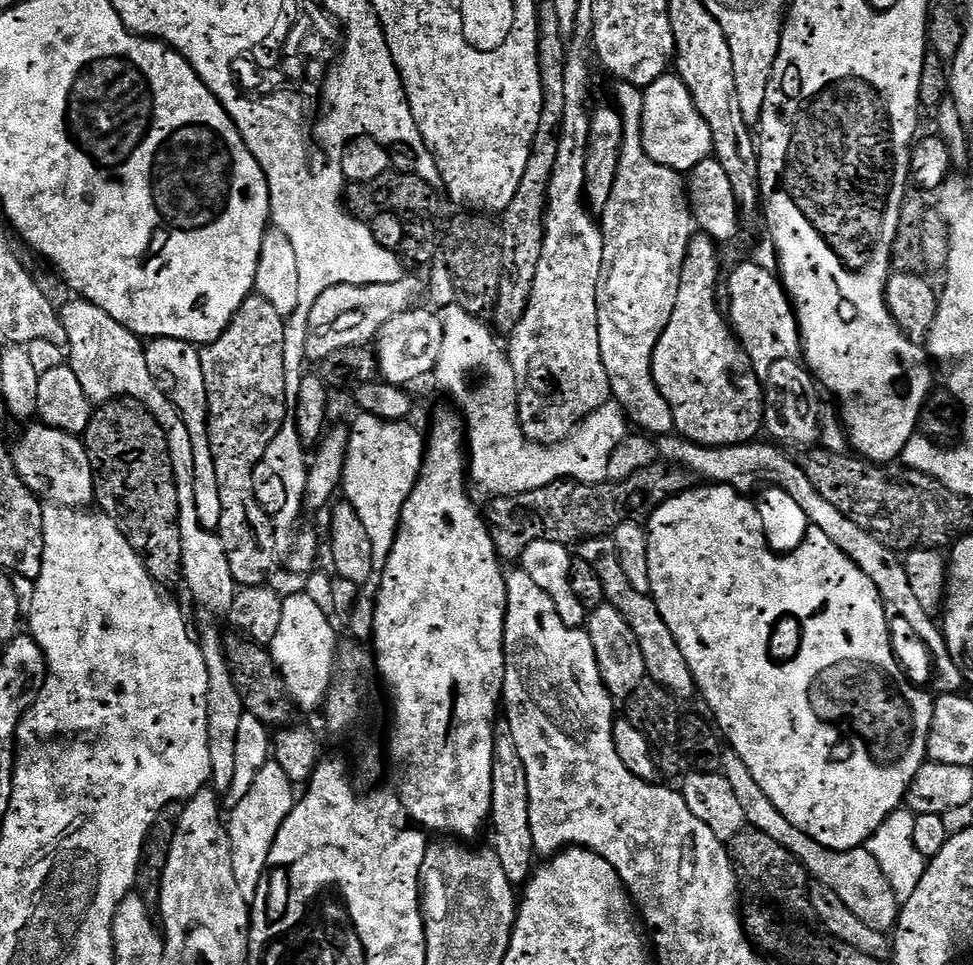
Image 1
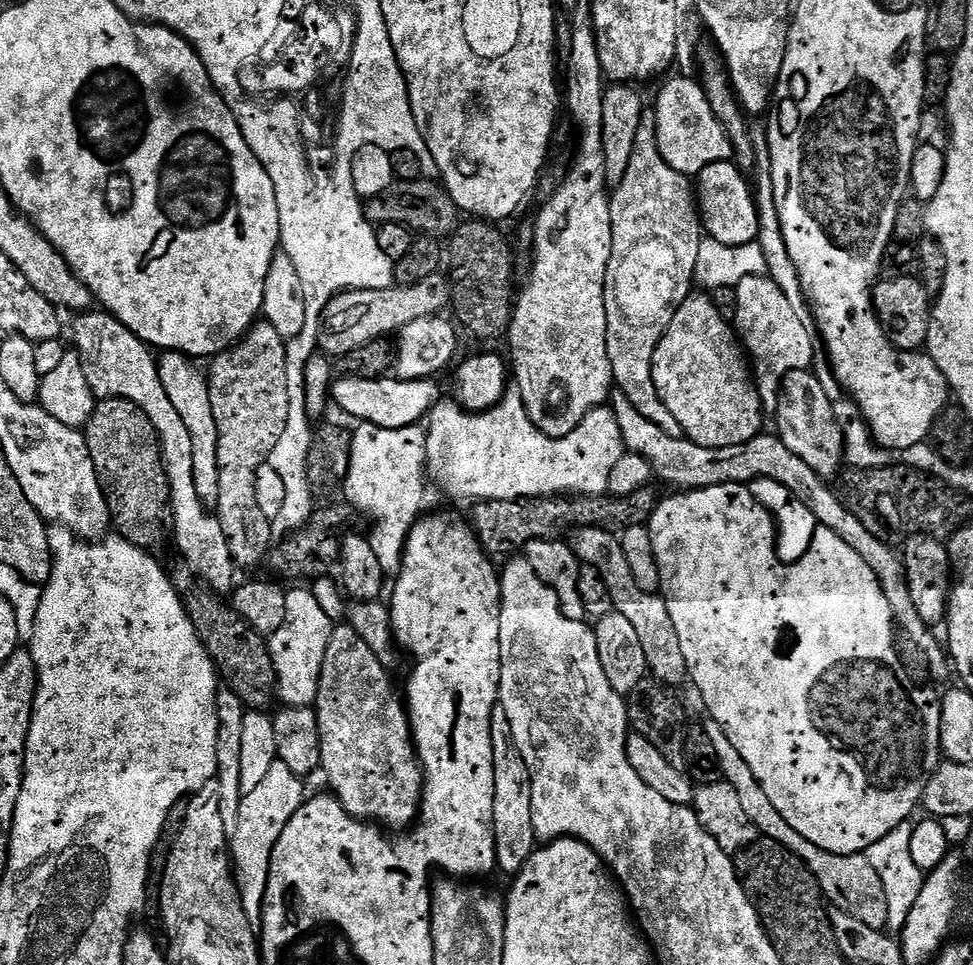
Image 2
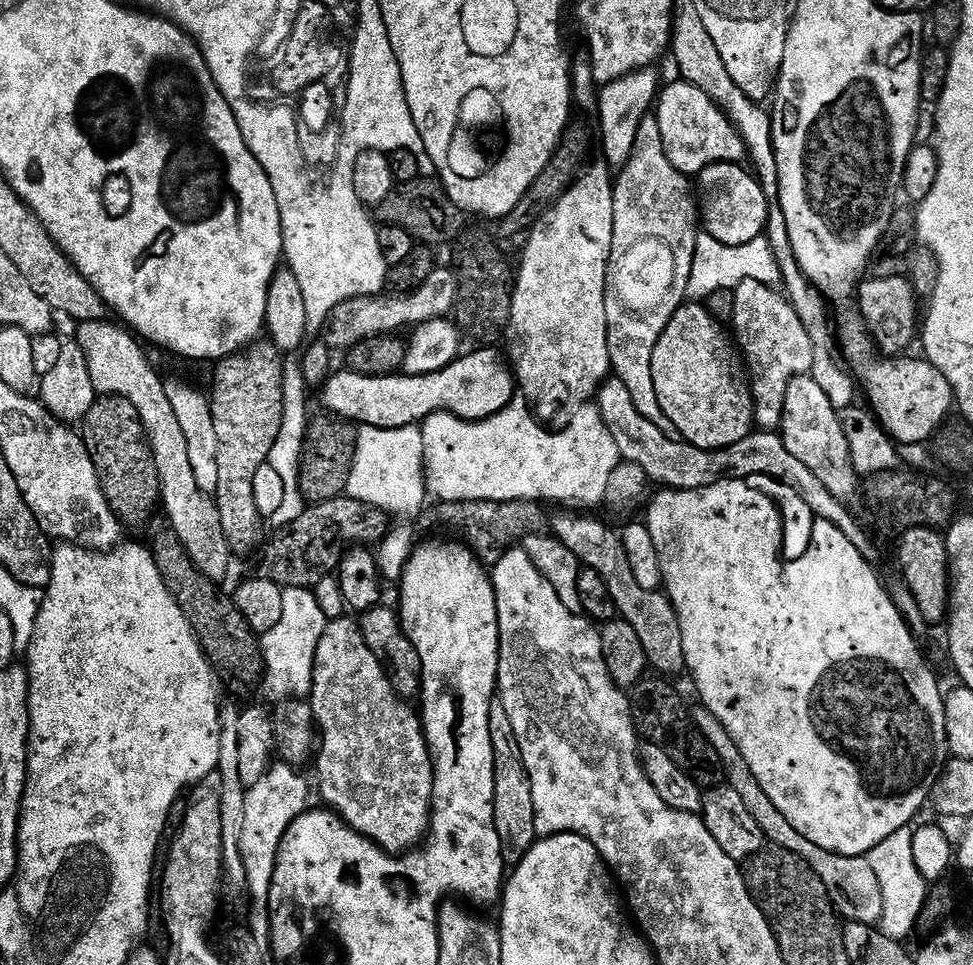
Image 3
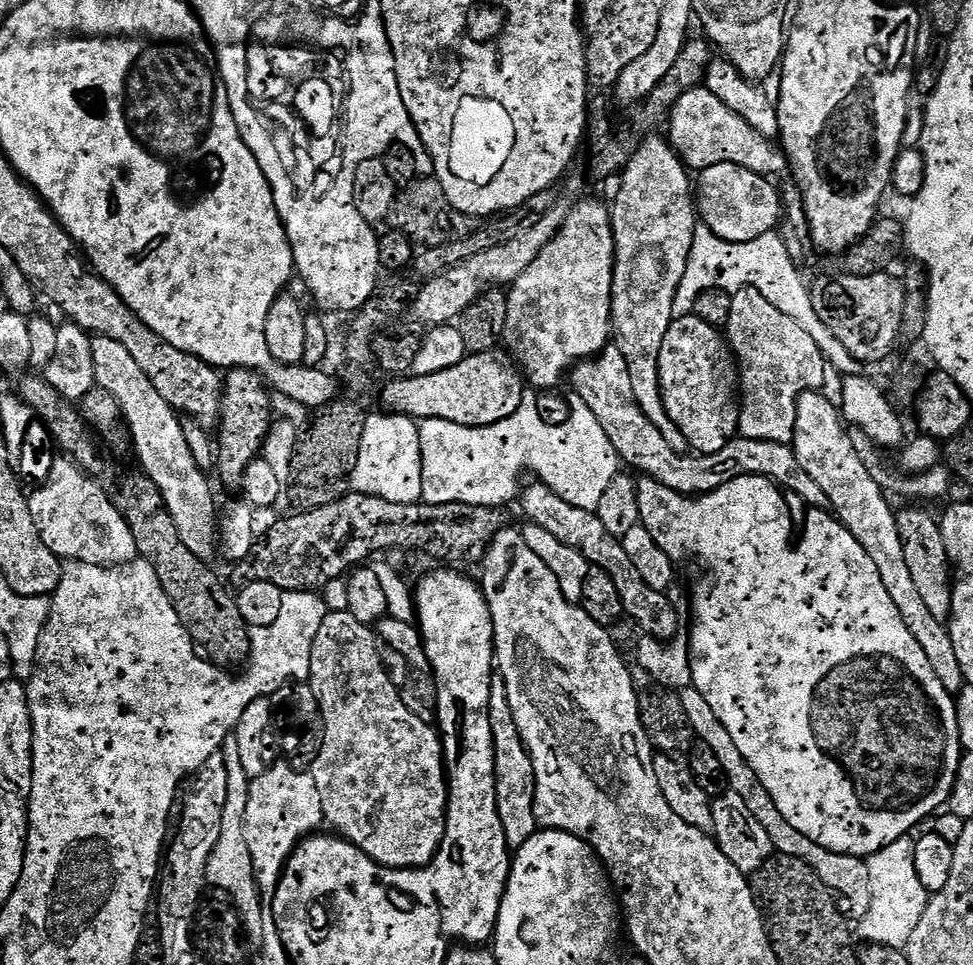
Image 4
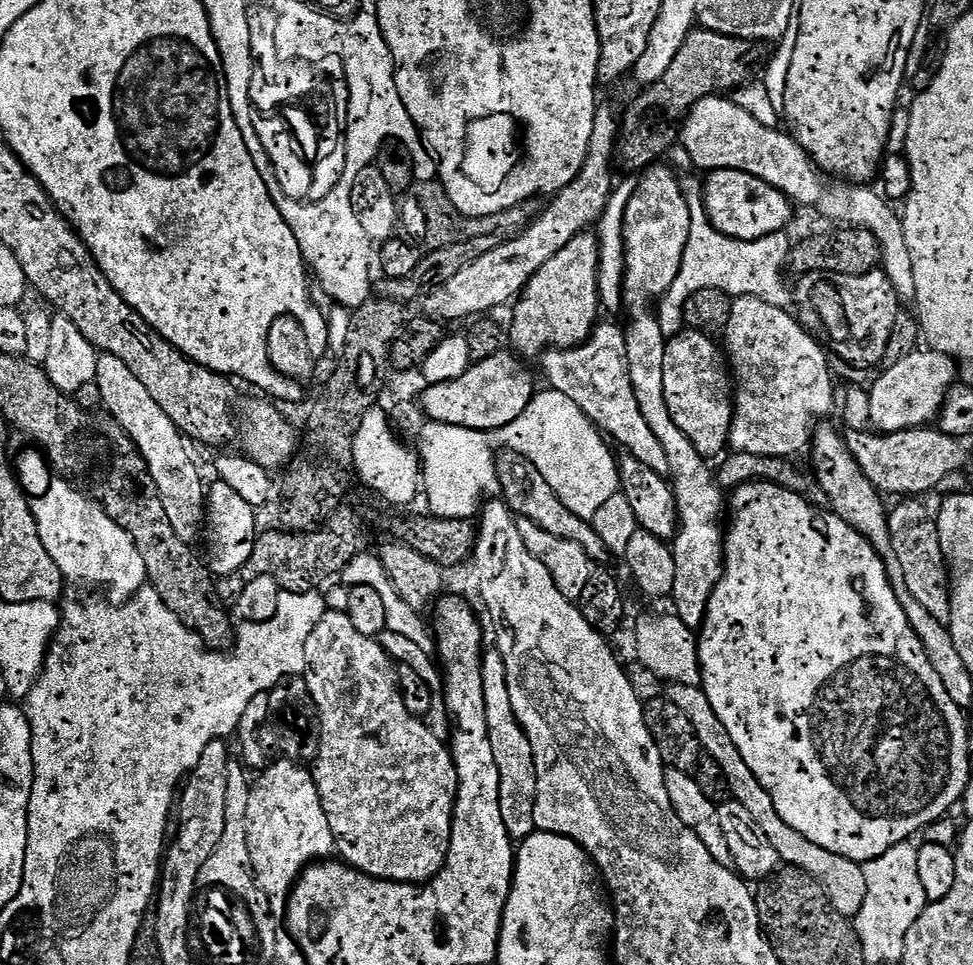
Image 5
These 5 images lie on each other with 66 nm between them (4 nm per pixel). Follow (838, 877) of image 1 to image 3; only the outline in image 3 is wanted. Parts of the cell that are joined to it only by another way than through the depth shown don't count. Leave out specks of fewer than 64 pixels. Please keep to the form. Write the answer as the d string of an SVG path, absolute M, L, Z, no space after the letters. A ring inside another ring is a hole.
M703 706L691 709L690 720L695 731L704 736L706 742L710 742L710 746L714 746L714 750L718 750L718 755L722 758L722 766L726 766L727 787L740 795L743 804L746 805L746 810L750 810L754 822L758 822L765 841L771 842L777 848L785 848L801 856L812 867L814 874L818 874L818 878L822 878L822 886L826 886L832 899L832 905L845 921L879 925L882 918L882 886L878 886L878 874L874 874L874 866L870 866L868 857L834 854L830 850L822 850L822 846L814 846L814 842L802 838L802 834L798 834L798 830L794 830L794 826L790 826L790 822L786 822L786 818L782 818L778 806L774 806L774 802L770 802L770 798L766 798L766 790L762 790L762 786L758 786L758 778L754 778L750 766L746 766L746 758L742 758L742 750L738 750L734 738L730 738L726 726L722 726L722 722L718 722L718 718L714 718L714 714L710 714L710 710Z

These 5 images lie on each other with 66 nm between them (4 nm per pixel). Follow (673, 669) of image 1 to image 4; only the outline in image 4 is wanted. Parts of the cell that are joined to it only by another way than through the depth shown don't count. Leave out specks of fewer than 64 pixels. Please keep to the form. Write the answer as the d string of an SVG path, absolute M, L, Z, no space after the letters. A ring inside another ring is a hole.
M532 482L523 492L524 489L518 496L518 504L520 500L520 508L524 511L523 519L529 524L537 524L542 530L550 530L550 534L554 534L558 542L566 542L566 546L581 552L591 567L606 570L622 598L625 617L629 621L632 619L644 631L645 637L667 642L677 635L676 627L679 626L680 620L676 617L671 602L667 600L669 597L658 590L650 590L650 586L646 586L646 582L638 578L634 562L630 562L623 543L606 531L595 512L570 506L570 502L566 502L557 492L551 492L546 485L539 482Z

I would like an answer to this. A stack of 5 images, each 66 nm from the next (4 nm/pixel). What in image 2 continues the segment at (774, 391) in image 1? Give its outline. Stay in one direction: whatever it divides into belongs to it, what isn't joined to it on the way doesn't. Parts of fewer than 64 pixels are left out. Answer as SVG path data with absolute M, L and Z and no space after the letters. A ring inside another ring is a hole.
M811 371L792 372L784 377L780 384L780 397L778 398L778 406L774 413L776 419L775 435L780 437L780 441L786 446L786 450L790 450L790 454L798 454L798 458L802 458L802 462L806 462L806 466L810 466L810 470L817 472L821 478L829 478L842 467L844 459L844 434L841 432L839 422L835 420L833 402L826 398L826 393L822 388L822 382Z

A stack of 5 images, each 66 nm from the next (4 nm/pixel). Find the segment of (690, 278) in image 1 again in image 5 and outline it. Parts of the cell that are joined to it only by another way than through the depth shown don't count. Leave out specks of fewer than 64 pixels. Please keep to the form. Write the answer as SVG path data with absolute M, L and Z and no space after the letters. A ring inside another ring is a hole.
M681 330L671 337L664 347L662 384L674 426L690 438L690 446L694 446L700 456L711 458L729 447L734 381L725 353L713 337L691 330Z

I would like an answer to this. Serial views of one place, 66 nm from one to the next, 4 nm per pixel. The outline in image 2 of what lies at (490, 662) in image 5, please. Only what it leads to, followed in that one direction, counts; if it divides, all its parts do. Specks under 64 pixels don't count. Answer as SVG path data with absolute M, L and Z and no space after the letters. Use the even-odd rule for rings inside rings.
M502 707L492 709L490 738L494 746L494 818L492 829L496 839L496 867L508 878L528 865L529 858L538 847L532 821L532 775L514 742L514 730L510 730L510 718Z

